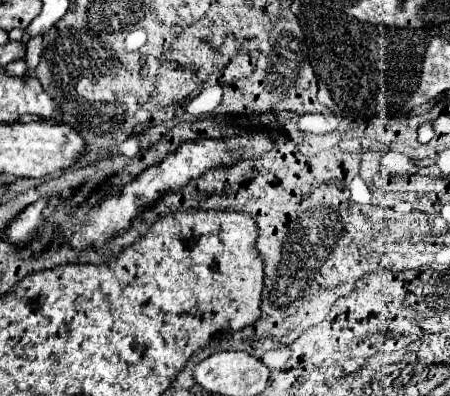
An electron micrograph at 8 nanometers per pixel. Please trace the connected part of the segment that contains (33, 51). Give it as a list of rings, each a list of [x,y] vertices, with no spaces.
[[[36,36],[31,38],[27,44],[27,51],[25,59],[27,62],[28,69],[24,74],[25,77],[29,77],[33,74],[36,66],[39,64],[42,54],[43,54],[43,37]]]

